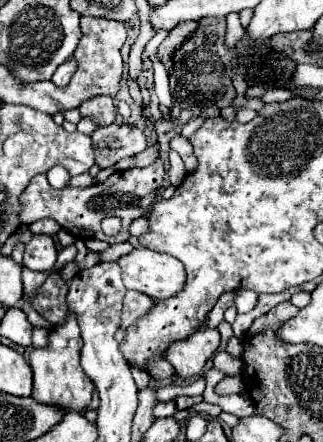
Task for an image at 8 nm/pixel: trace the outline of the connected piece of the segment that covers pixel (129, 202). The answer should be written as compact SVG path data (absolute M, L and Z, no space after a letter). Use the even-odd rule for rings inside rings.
M157 160L151 166L145 168L131 168L131 170L119 170L111 174L103 184L95 184L91 188L63 188L55 190L49 186L47 176L35 176L27 190L21 196L21 222L23 224L33 224L41 218L53 218L57 220L69 234L73 234L79 240L105 240L109 244L117 242L127 242L129 240L129 226L135 218L145 216L153 202L157 200L159 190L163 188L163 162ZM107 216L119 216L123 220L123 230L117 236L105 236L101 230L101 220Z

